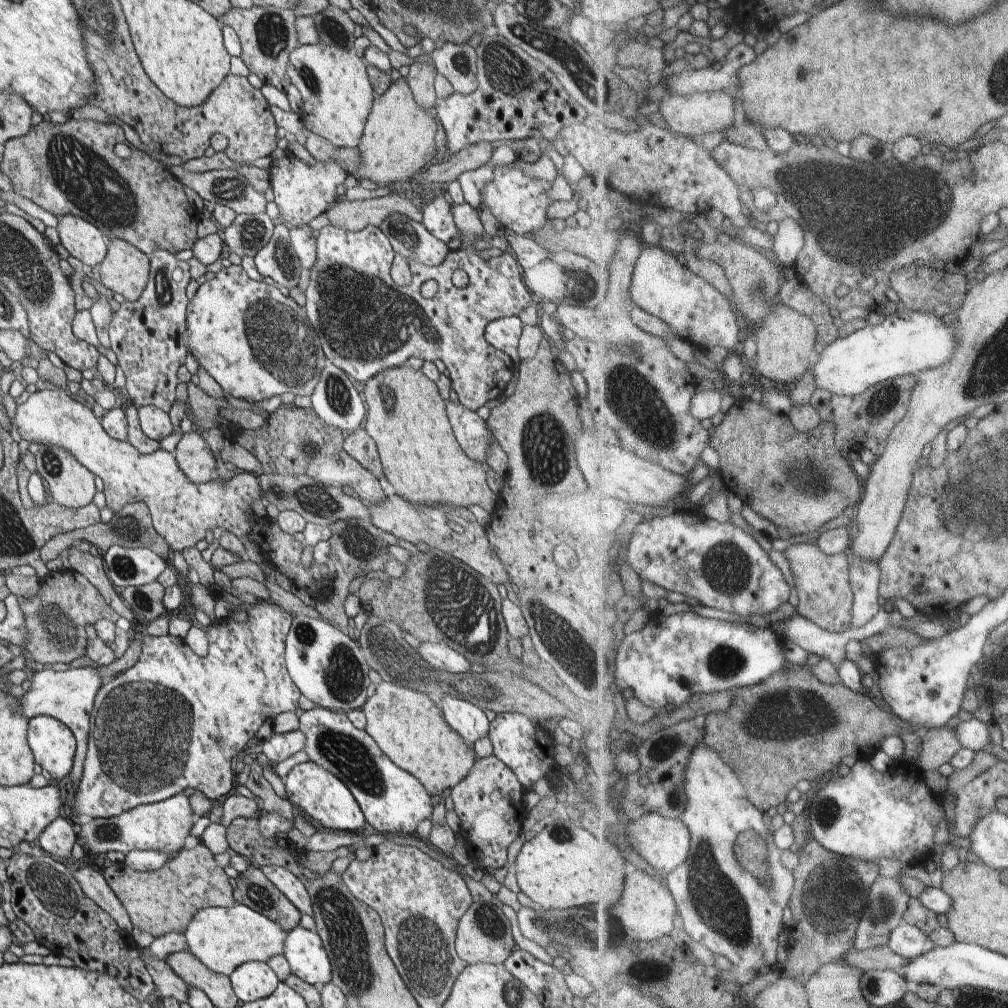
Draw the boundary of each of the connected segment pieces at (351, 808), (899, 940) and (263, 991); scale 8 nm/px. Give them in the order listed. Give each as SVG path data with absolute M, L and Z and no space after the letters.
M304 762L294 766L288 775L282 778L285 784L285 798L293 808L302 810L310 820L328 828L329 831L354 833L365 827L365 817L350 790L336 776L324 771L314 762Z
M905 922L892 934L890 942L895 952L908 959L918 959L931 948L930 936L917 925Z
M261 961L239 965L229 975L229 980L235 996L243 1004L267 998L280 982L272 968Z

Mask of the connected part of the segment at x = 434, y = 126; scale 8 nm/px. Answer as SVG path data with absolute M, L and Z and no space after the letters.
M406 78L392 81L390 88L382 96L375 97L372 103L362 140L357 146L362 164L354 172L354 178L358 181L368 178L380 189L391 182L411 180L437 155L438 123L433 109L416 104Z

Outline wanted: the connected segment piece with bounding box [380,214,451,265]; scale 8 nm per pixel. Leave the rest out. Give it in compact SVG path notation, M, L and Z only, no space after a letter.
M402 214L386 218L380 224L380 230L390 241L395 254L404 256L410 264L439 265L451 251L445 242L430 234L423 223Z

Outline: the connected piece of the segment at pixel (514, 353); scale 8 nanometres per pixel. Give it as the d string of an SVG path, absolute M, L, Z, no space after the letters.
M518 316L499 318L492 321L485 328L486 342L508 354L511 360L518 364L521 359L517 348L523 325Z

